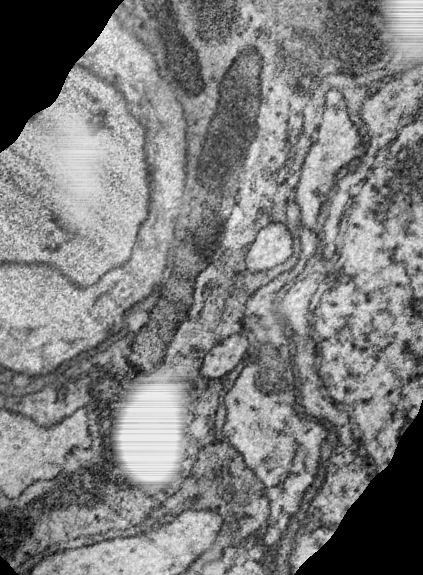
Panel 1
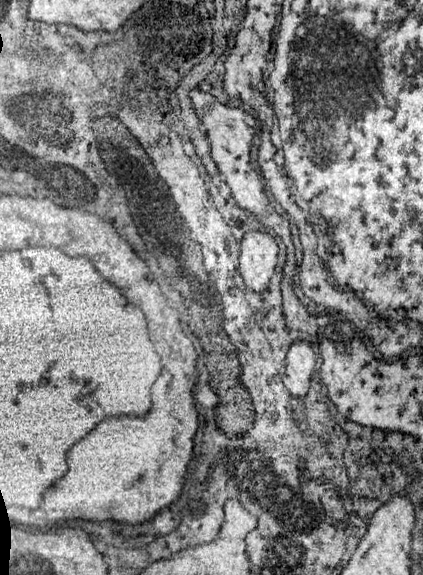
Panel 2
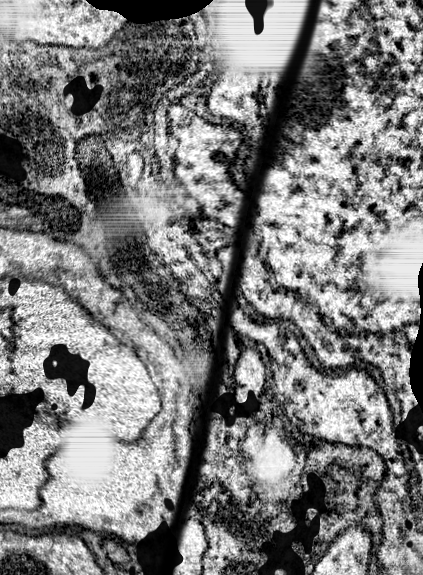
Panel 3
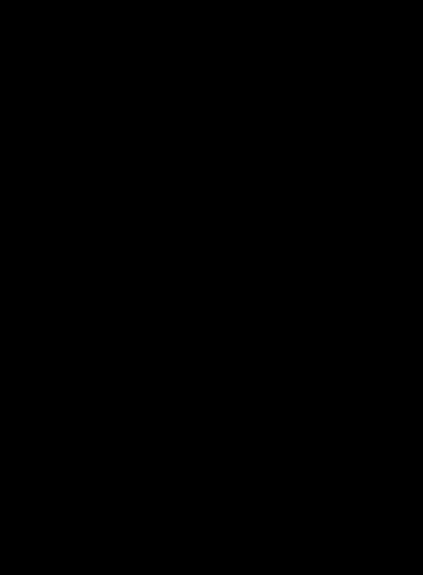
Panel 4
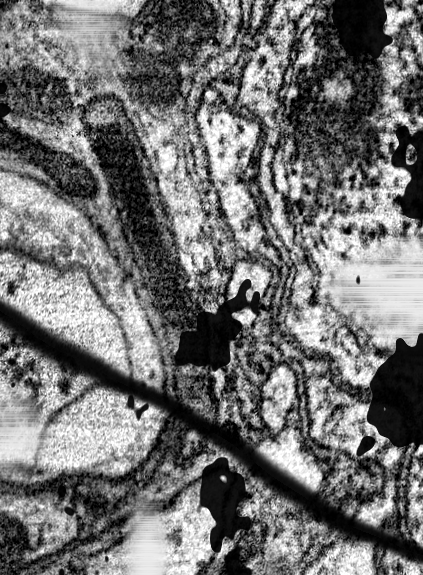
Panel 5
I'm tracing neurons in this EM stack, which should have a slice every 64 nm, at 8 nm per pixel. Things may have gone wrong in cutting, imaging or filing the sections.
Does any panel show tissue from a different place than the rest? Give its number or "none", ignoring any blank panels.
none

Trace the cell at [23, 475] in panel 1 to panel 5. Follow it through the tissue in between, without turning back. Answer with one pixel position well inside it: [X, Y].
[174, 546]

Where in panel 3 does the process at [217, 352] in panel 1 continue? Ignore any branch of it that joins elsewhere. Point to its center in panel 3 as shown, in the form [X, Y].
[250, 376]

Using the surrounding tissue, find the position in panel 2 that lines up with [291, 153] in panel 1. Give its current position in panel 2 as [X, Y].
[208, 174]

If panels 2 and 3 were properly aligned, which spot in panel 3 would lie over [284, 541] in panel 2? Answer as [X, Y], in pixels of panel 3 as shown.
[243, 566]

